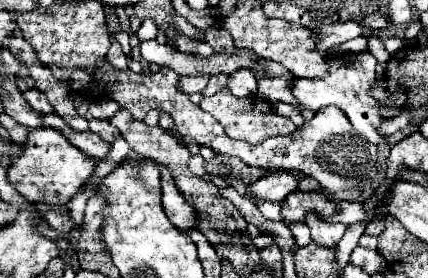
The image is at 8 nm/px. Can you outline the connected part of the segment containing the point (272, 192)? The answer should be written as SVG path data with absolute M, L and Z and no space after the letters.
M284 171L270 177L262 177L254 185L248 185L246 193L262 201L278 203L278 201L284 201L284 197L296 189L296 181L300 181L300 175L302 173L296 173L296 171Z

